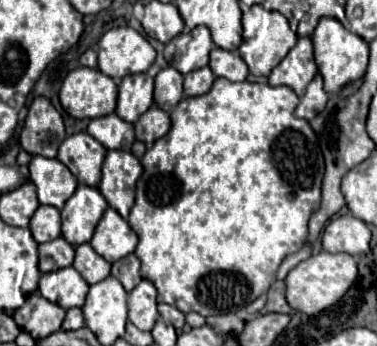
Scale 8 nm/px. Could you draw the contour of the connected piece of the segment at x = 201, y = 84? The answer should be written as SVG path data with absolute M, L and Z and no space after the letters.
M210 67L190 71L184 75L184 95L186 97L204 95L210 91L212 83L214 83L214 73L210 71Z

